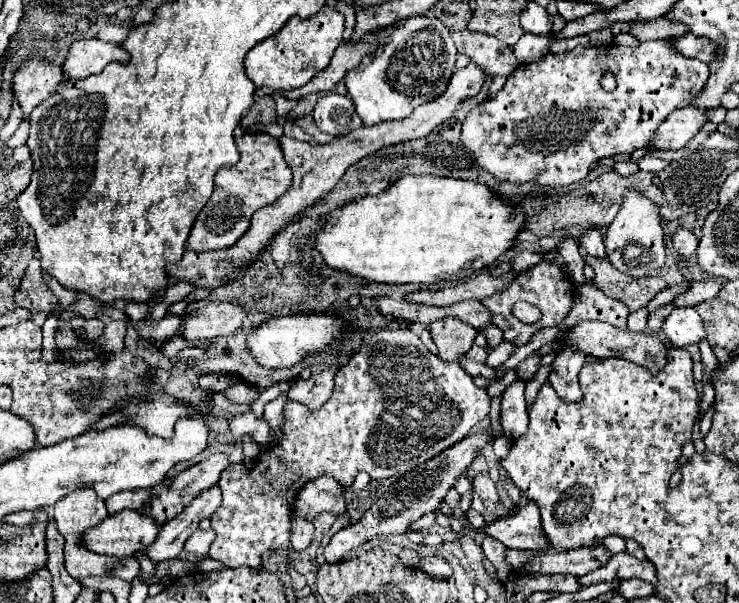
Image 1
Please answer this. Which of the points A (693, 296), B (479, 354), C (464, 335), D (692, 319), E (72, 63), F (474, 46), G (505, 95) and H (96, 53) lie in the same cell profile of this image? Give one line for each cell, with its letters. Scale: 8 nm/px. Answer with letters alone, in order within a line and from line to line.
A
B
C
D
E H
F
G

